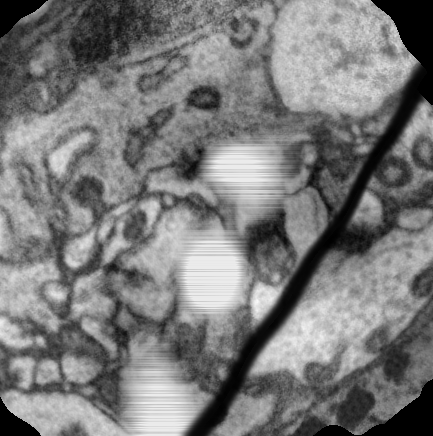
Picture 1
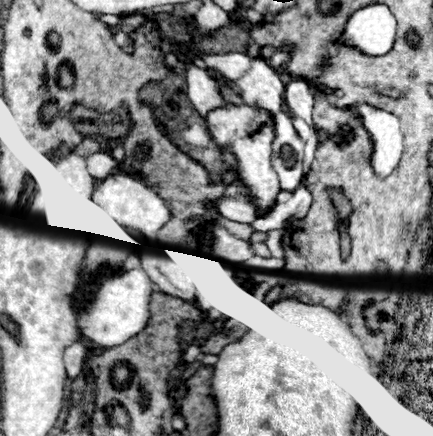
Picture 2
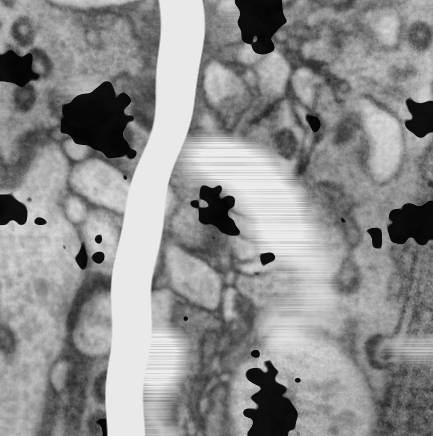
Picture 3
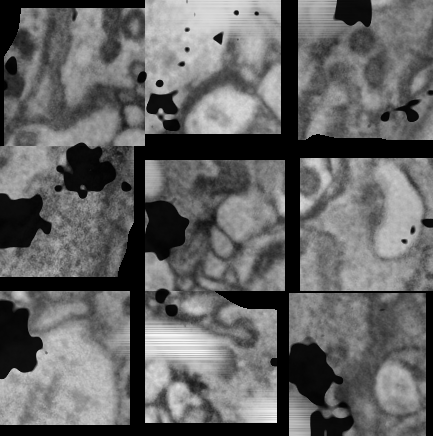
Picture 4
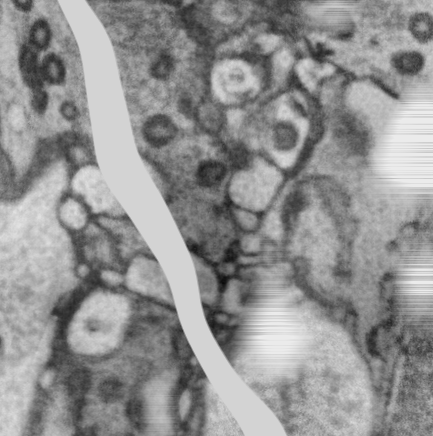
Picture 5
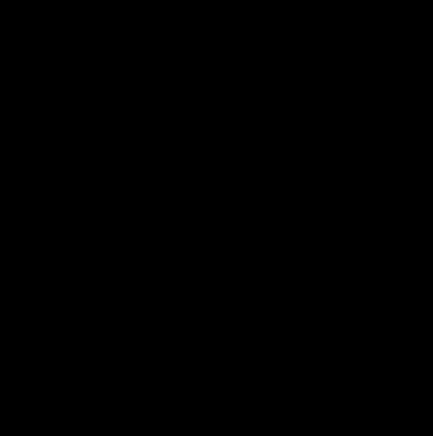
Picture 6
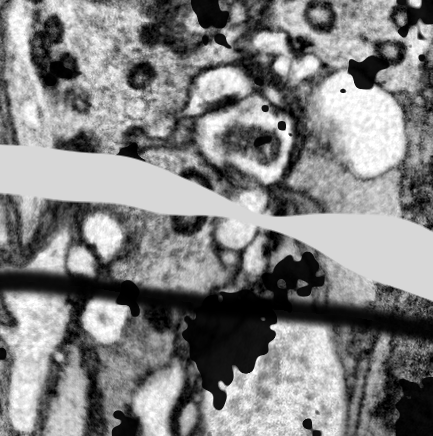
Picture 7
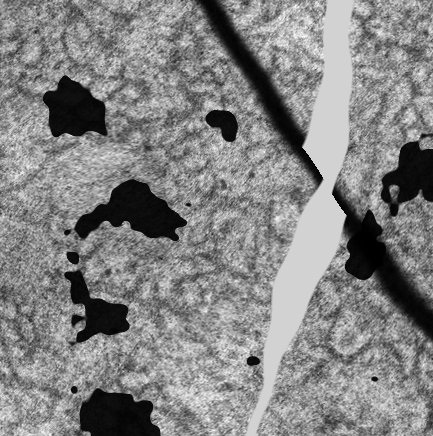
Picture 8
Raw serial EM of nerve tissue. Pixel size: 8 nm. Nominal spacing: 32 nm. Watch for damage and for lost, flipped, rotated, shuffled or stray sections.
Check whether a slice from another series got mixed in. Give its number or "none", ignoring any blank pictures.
8

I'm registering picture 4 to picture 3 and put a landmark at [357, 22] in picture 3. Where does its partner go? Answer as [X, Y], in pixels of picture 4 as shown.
[251, 361]

